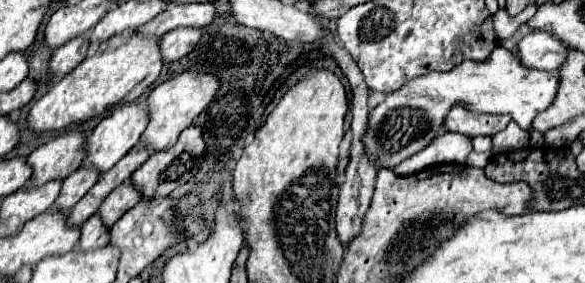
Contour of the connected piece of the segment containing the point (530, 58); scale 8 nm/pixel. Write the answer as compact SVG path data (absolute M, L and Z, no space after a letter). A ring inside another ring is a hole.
M531 31L519 41L517 49L521 65L541 71L557 71L565 61L567 51L563 43L557 43L557 39L553 39L553 35L545 35L545 31Z

